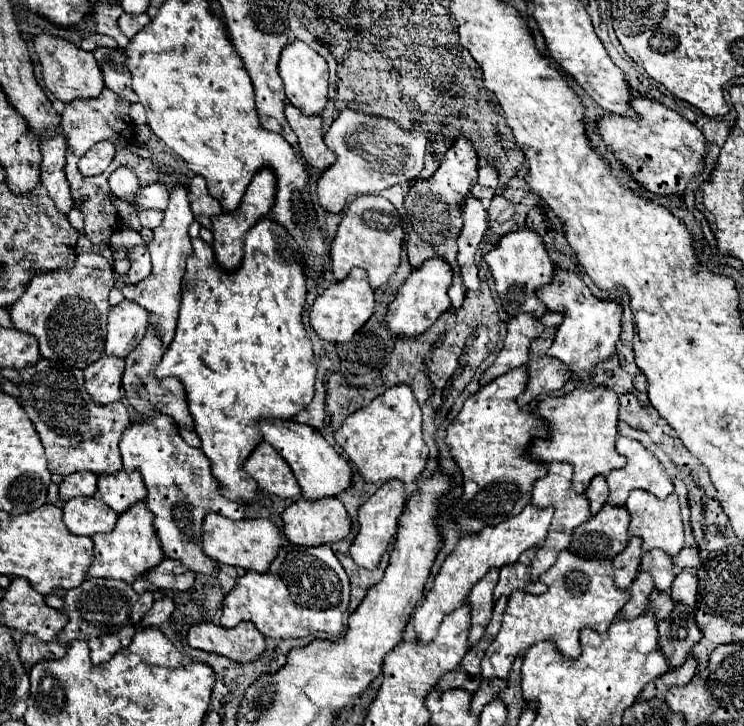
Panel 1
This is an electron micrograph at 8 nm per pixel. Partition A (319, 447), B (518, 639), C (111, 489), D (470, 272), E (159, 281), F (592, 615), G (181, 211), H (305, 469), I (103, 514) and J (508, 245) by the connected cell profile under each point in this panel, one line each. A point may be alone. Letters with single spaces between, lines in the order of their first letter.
A H
B F
C
D
E G
I
J

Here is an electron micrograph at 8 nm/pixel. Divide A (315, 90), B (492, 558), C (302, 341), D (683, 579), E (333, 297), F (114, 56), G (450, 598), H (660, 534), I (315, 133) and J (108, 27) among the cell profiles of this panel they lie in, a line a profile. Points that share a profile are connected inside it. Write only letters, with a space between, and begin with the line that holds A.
A
B G
C
D
E
F
H
I
J

